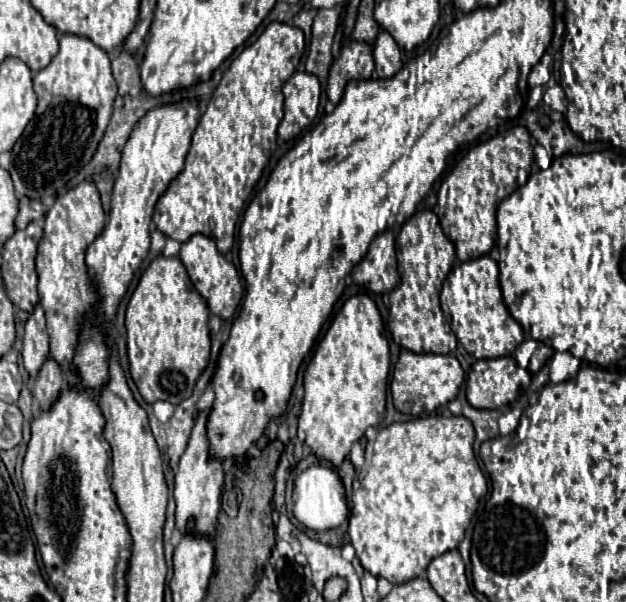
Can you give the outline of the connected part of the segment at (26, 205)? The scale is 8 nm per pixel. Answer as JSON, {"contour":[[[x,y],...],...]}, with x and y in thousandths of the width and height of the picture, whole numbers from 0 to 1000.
{"contour":[[[35,327],[32,331],[32,350],[29,350],[29,360],[26,360],[26,380],[38,380],[48,367],[67,364],[70,354],[73,354],[73,347],[70,347],[70,341],[64,334]]]}

